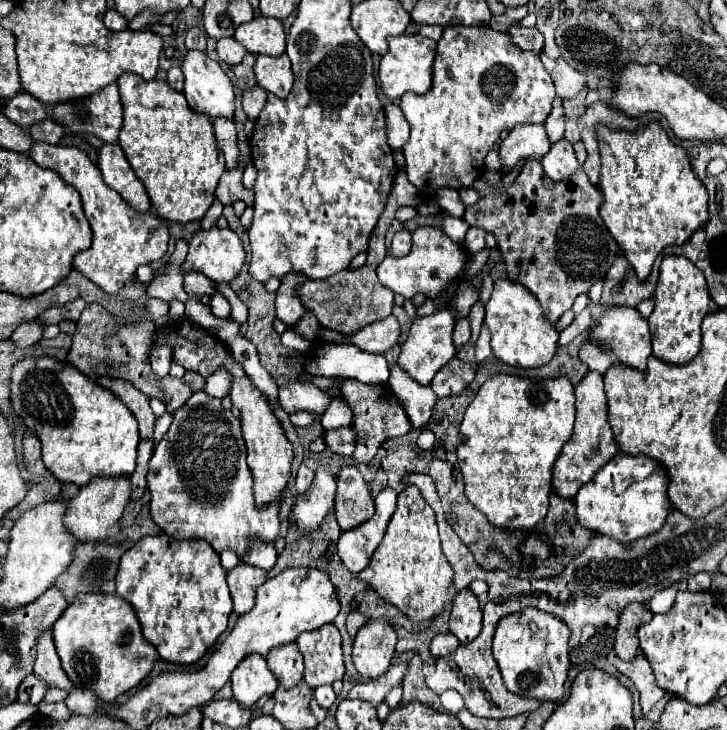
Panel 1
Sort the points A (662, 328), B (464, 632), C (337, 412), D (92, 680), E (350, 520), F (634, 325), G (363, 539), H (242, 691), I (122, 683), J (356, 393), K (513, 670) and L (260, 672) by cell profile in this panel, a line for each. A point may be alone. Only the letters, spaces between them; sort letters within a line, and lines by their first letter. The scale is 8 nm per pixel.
A
B
C
D I
E
F
G
H L
J
K

